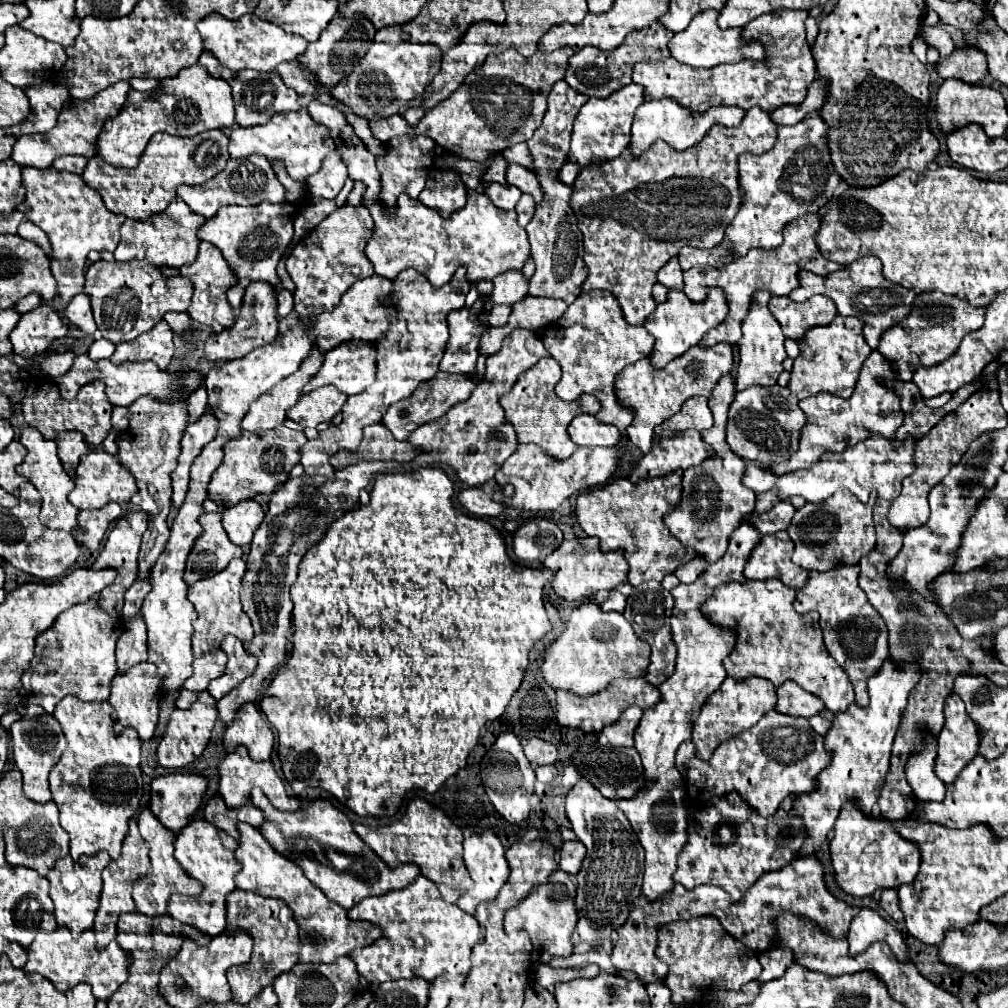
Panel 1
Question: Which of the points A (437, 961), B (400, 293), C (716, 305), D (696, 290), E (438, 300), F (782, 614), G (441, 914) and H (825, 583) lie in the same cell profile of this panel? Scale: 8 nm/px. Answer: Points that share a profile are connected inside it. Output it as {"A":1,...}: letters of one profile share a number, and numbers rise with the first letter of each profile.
{"A":1,"B":2,"C":3,"D":4,"E":2,"F":5,"G":1,"H":6}

